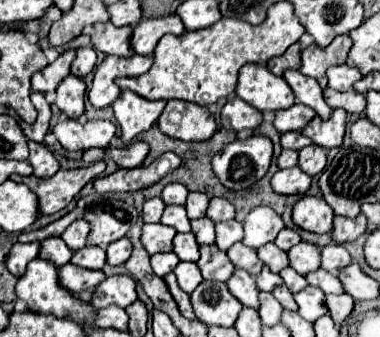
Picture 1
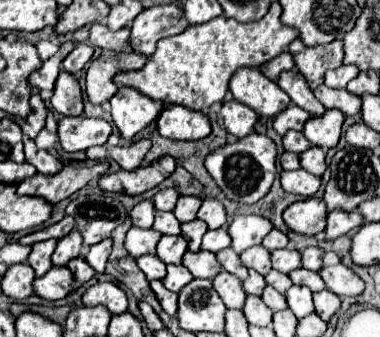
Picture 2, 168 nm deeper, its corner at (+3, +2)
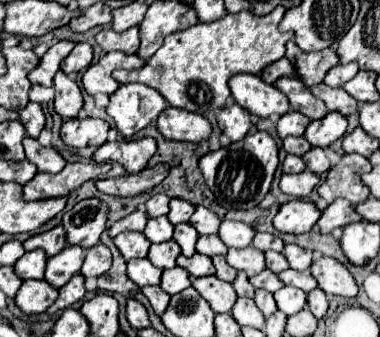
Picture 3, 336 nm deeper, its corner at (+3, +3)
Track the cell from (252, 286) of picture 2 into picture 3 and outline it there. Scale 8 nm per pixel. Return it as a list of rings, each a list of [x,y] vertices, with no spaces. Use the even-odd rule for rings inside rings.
[[[238,272],[238,276],[236,276],[236,280],[232,282],[232,286],[234,286],[234,290],[236,290],[238,296],[254,298],[254,290],[256,290],[256,288],[250,284],[250,280],[248,280],[248,276],[246,276],[244,272]]]

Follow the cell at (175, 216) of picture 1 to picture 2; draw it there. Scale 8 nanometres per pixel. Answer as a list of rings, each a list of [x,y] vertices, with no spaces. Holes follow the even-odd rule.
[[[158,211],[152,229],[162,235],[180,235],[180,221],[174,217],[174,213]]]

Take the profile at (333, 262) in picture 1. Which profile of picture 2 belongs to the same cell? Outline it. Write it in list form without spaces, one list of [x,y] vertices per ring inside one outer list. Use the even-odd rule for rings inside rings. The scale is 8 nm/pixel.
[[[308,247],[302,249],[302,267],[308,271],[318,271],[322,267],[322,257],[324,257],[324,249],[320,247]]]

